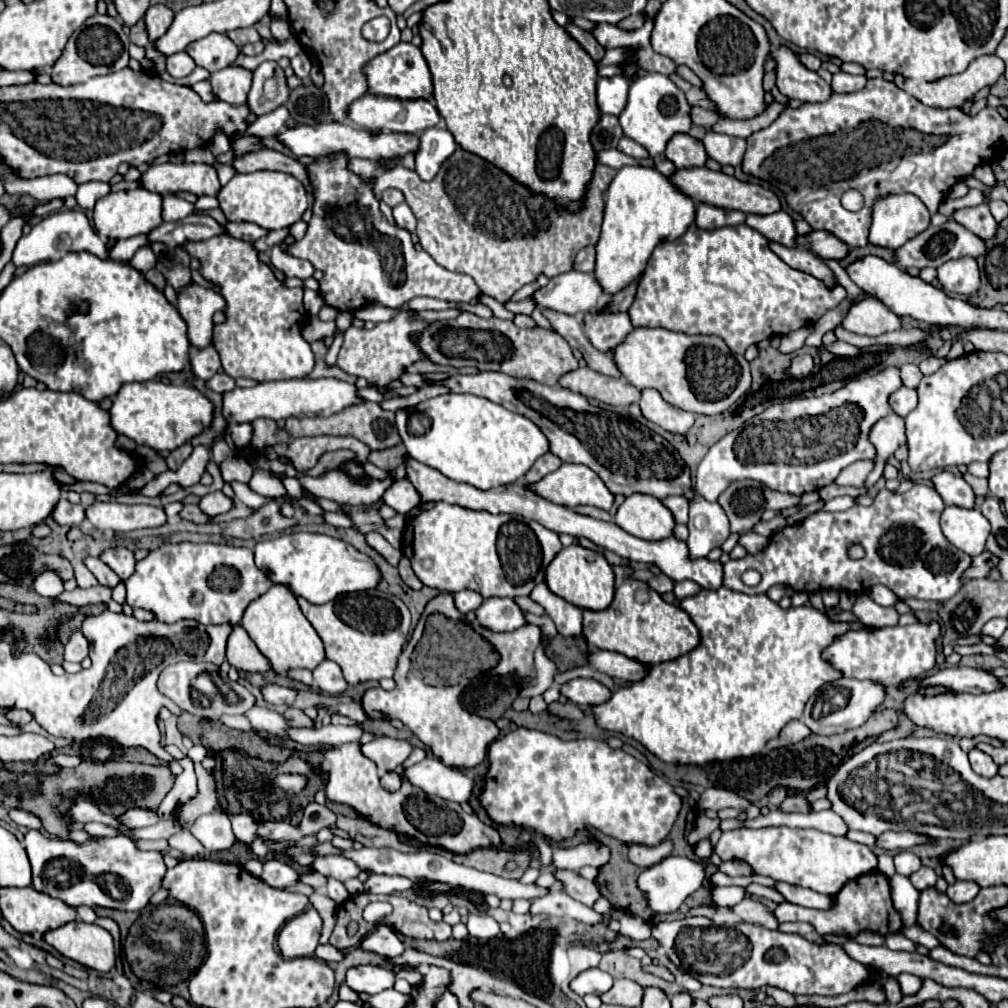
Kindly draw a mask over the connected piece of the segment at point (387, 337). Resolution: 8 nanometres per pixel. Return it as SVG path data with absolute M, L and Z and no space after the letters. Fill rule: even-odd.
M402 312L398 314L396 320L380 322L372 330L366 330L366 328L346 330L344 344L340 348L336 364L344 372L354 374L354 376L364 376L370 384L384 388L390 380L396 380L408 364L422 358L422 354L418 354L418 346L414 346L414 342L410 342L408 338L410 332L418 332L422 328L424 326L414 326L414 320L408 320L408 312Z

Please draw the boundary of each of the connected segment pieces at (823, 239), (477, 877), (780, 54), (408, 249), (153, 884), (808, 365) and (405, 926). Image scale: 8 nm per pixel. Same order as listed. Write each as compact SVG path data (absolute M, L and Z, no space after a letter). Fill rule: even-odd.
M812 232L810 236L798 236L798 244L810 248L812 252L816 252L820 258L834 258L840 260L848 254L848 246L844 242L840 242L838 238L834 238L832 234L822 232Z
M362 848L362 850L348 850L344 854L346 858L354 860L360 870L368 868L374 874L398 874L398 876L406 876L410 880L438 880L438 882L448 882L448 884L456 884L480 894L494 894L498 898L508 898L508 900L516 900L516 898L526 898L526 900L536 900L546 896L550 890L542 888L538 884L522 884L520 880L510 880L510 878L502 878L490 872L480 872L476 868L468 868L468 866L460 866L456 862L446 860L444 856L436 854L436 852L428 852L428 850L420 850L420 852L400 852L394 848Z
M778 46L768 56L776 62L776 86L784 96L800 102L824 102L830 98L830 86L808 70L790 48Z
M338 152L306 164L314 200L312 220L308 222L306 236L286 250L296 258L310 260L316 270L324 272L324 278L320 280L324 302L338 310L356 310L374 302L398 308L416 296L452 302L476 300L480 288L474 278L444 270L428 252L414 248L410 232L392 228L380 212L372 182L354 174L348 168L348 162L350 158L344 152ZM376 236L388 236L388 248L374 248Z
M28 830L24 844L32 864L32 888L58 898L72 908L100 906L112 910L142 910L162 888L166 874L162 854L140 852L126 836L96 838L86 844L74 844L46 838L38 830Z
M798 354L796 358L792 358L792 364L790 364L790 374L792 376L808 376L814 368L814 358L810 354Z
M386 896L386 900L394 906L392 914L384 918L384 924L390 924L400 934L410 938L426 938L426 940L448 940L452 934L450 924L434 922L428 916L428 908L420 906L404 896Z

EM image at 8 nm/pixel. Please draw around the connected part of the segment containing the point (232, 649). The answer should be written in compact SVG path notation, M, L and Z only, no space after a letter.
M236 626L228 638L228 650L226 650L228 662L242 670L242 672L268 672L272 670L268 658L252 644L252 640L244 634L242 626Z

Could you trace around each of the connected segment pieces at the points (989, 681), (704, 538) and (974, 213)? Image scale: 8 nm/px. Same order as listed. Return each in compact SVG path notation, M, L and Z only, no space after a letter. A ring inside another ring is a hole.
M964 666L940 668L936 674L922 680L922 686L946 686L956 692L972 692L972 694L1004 688L1000 678L996 678L992 672L980 668L964 668Z
M694 494L690 502L690 522L688 522L688 546L692 558L708 556L708 552L730 536L730 522L726 512L718 502L708 502L700 494Z
M980 204L980 206L974 206L974 208L960 208L960 210L954 210L952 218L962 224L964 228L968 228L970 232L974 232L976 236L980 238L992 238L994 236L994 230L996 230L996 222L988 210L986 204Z

